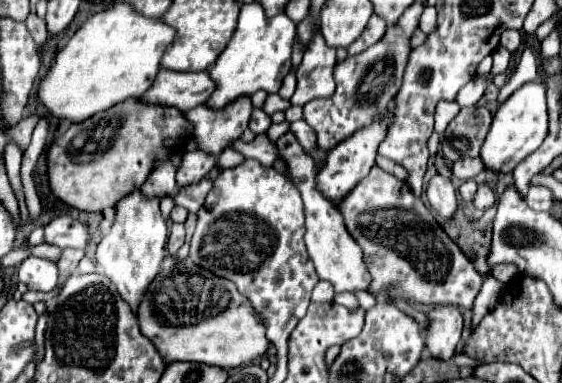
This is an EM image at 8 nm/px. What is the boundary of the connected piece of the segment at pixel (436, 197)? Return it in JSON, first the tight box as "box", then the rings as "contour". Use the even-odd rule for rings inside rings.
{"box":[428,176,458,218],"contour":[[[434,176],[428,186],[428,200],[430,206],[442,216],[442,218],[454,218],[458,210],[458,196],[452,180],[444,180],[442,176]]]}

